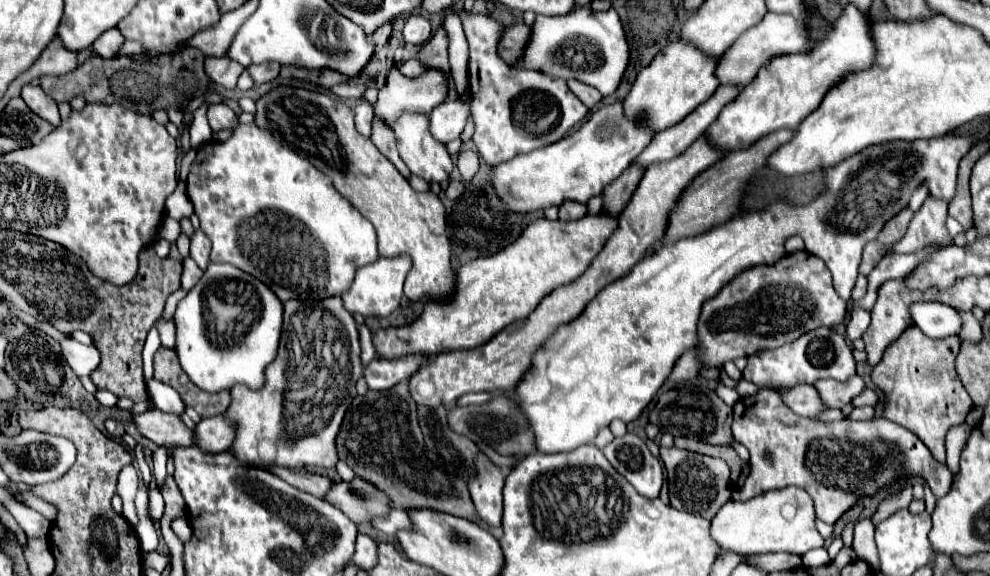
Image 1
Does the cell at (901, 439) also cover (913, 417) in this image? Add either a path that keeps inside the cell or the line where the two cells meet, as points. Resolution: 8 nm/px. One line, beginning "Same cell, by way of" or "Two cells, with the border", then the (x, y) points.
Two cells, with the border (880, 415), (888, 421), (910, 430), (925, 444), (926, 449), (930, 450), (930, 453), (938, 463), (946, 464)

